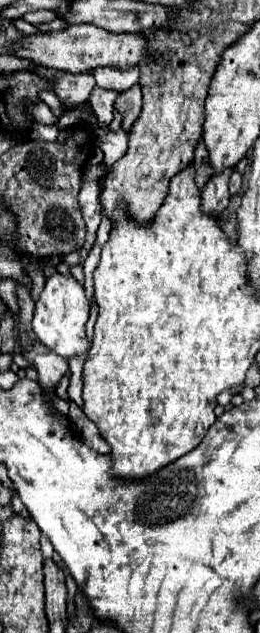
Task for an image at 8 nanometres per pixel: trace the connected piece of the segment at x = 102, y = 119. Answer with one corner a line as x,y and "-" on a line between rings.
93,87
89,95
89,103
97,115
97,127
103,131
109,131
109,123
113,121
113,103
117,99
119,91
113,89
103,89
103,87

